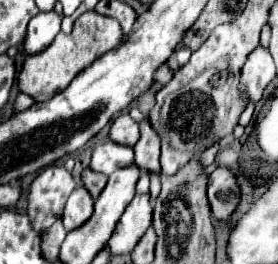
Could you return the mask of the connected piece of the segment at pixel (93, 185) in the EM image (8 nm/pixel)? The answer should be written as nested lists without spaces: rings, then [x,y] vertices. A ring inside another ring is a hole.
[[[86,169],[84,175],[82,175],[82,183],[84,183],[84,187],[88,189],[88,193],[90,193],[94,199],[96,199],[96,197],[100,195],[100,191],[106,187],[106,181],[108,181],[106,175],[100,175],[100,173],[90,171],[90,169]]]

